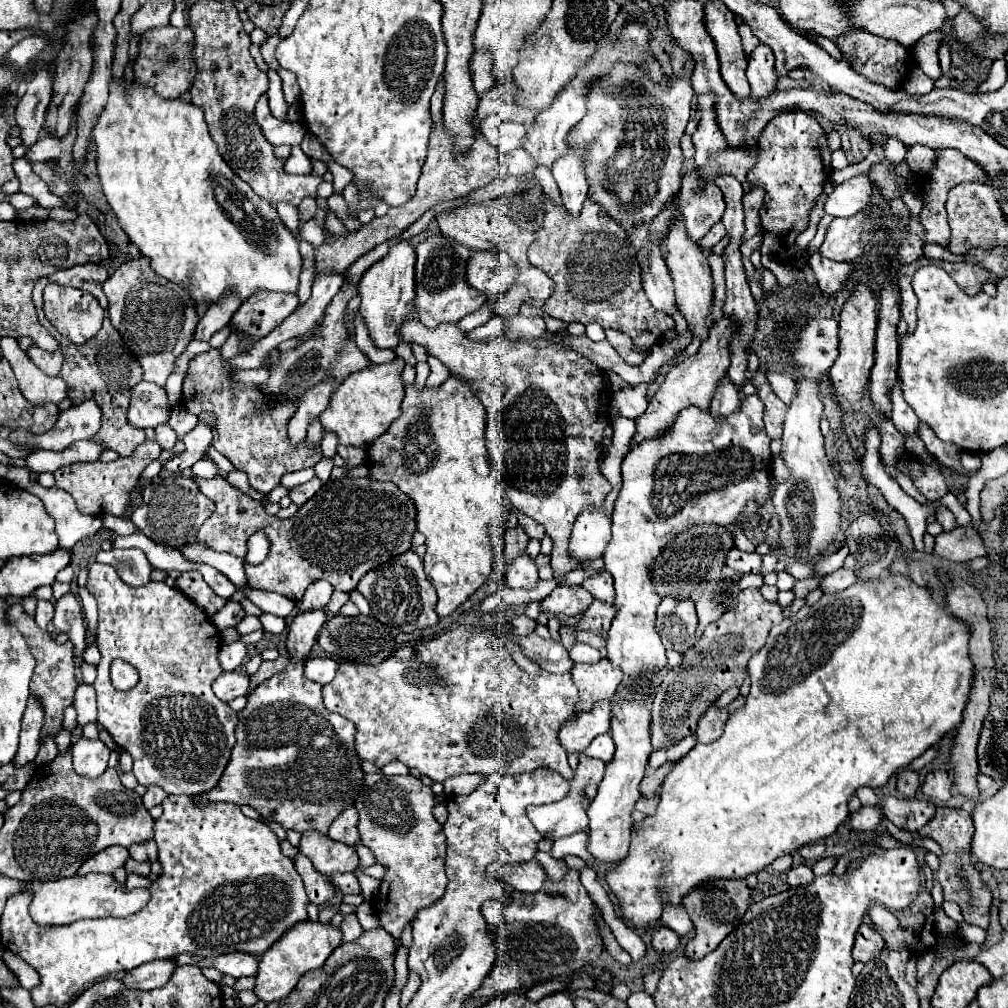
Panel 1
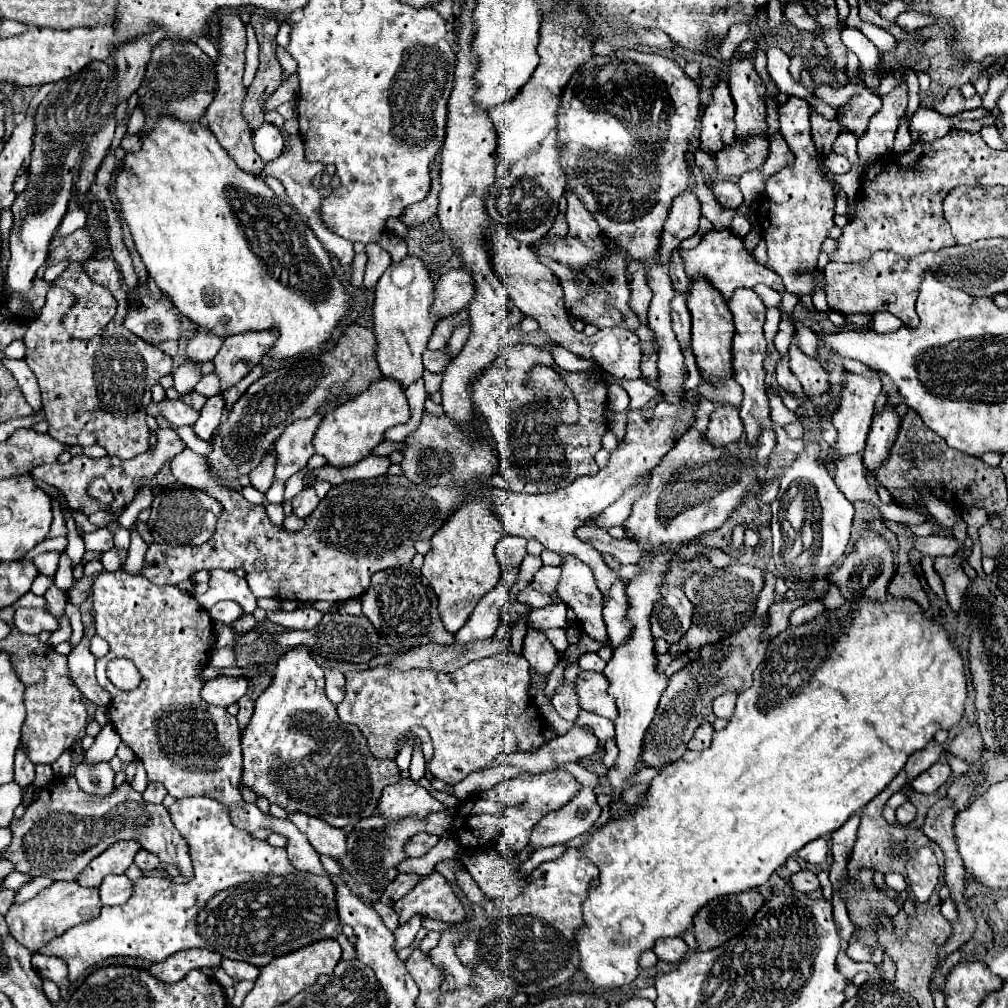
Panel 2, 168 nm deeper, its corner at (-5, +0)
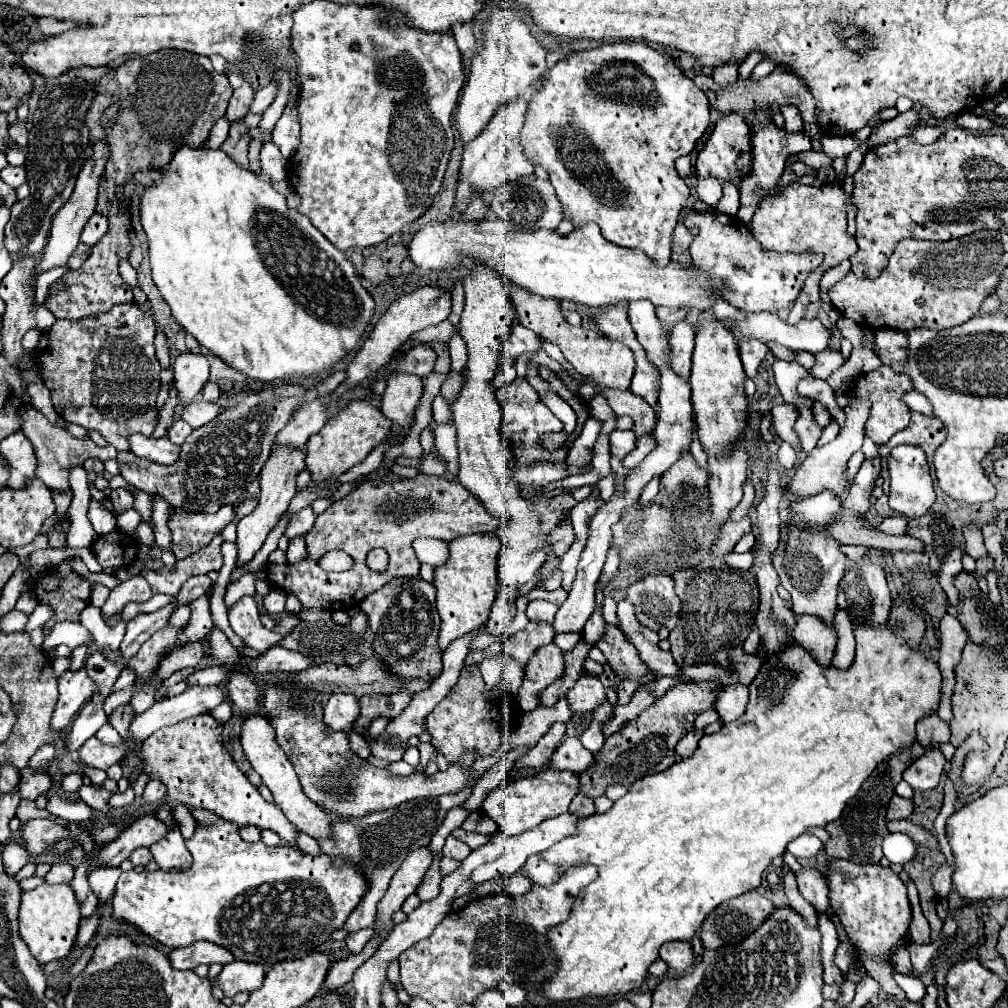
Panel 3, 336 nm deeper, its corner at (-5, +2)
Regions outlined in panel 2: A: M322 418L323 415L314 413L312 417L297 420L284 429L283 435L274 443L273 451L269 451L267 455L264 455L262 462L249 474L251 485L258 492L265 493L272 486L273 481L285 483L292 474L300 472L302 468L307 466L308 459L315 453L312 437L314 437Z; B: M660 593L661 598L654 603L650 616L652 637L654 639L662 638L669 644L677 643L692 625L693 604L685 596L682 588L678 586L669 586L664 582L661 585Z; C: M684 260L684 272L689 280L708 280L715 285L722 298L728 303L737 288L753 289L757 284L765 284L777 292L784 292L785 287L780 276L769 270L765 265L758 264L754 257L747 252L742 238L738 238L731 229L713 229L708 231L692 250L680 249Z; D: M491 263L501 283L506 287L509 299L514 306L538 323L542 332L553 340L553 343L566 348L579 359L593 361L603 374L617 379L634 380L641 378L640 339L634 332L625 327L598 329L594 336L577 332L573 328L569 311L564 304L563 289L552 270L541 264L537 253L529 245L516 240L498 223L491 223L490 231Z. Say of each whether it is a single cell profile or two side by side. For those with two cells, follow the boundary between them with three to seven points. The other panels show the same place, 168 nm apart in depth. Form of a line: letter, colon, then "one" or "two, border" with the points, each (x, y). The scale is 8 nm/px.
A: two, border (273, 451), (273, 466), (273, 480)
B: one
C: one
D: one

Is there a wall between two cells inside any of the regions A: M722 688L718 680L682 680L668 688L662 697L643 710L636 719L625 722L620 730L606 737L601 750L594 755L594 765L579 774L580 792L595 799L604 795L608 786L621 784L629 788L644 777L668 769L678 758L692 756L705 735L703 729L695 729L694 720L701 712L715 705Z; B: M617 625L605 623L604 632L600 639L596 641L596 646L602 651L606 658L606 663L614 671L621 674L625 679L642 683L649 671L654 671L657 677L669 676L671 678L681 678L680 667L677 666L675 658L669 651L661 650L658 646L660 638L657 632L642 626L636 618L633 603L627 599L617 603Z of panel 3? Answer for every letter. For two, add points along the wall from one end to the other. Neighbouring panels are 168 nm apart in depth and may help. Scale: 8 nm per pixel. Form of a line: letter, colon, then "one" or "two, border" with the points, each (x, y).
A: two, border (695, 729), (692, 729), (675, 746), (675, 753), (678, 757)
B: two, border (617, 625), (625, 639), (636, 650), (637, 655), (649, 670)

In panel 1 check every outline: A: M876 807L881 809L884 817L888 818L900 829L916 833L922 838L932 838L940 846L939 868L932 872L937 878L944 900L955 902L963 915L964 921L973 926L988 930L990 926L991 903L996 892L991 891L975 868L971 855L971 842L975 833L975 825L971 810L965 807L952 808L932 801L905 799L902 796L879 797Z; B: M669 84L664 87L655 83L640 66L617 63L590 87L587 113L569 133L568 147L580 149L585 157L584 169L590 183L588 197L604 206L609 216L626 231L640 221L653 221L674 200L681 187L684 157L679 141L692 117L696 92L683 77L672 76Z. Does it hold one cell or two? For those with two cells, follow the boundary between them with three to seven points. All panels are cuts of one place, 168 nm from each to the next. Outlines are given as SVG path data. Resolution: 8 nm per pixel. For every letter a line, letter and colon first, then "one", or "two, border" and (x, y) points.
A: two, border (937, 804), (931, 819), (915, 832)
B: one

